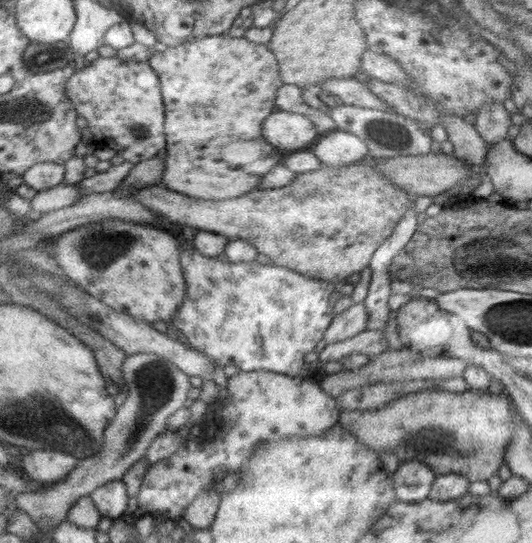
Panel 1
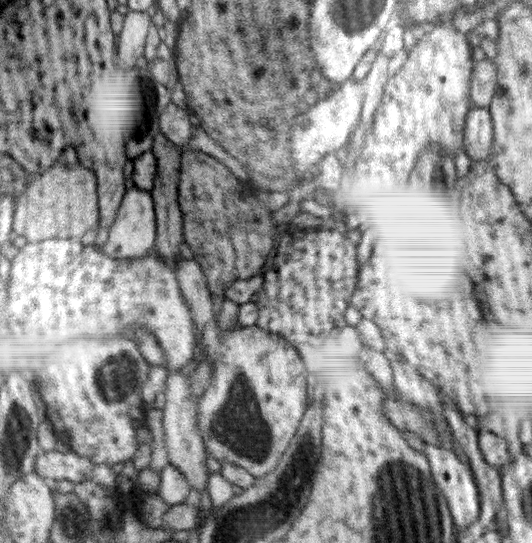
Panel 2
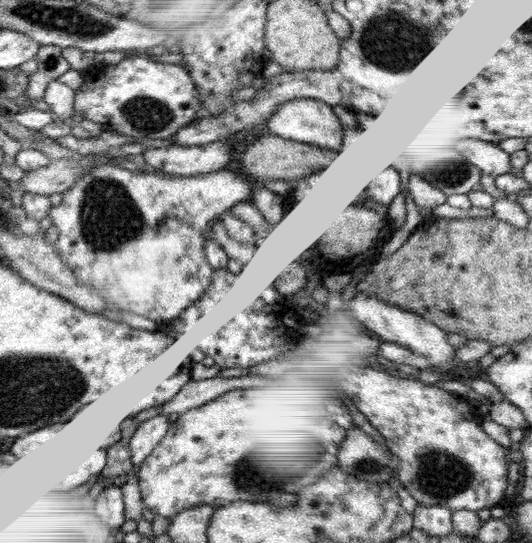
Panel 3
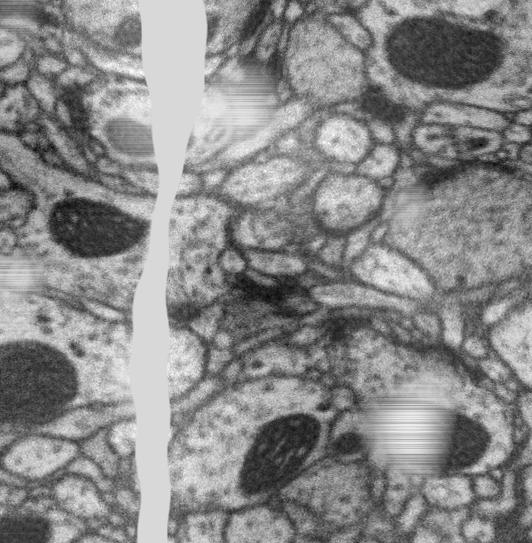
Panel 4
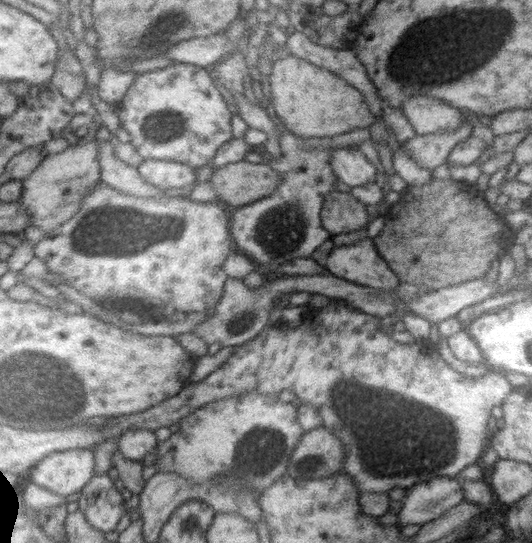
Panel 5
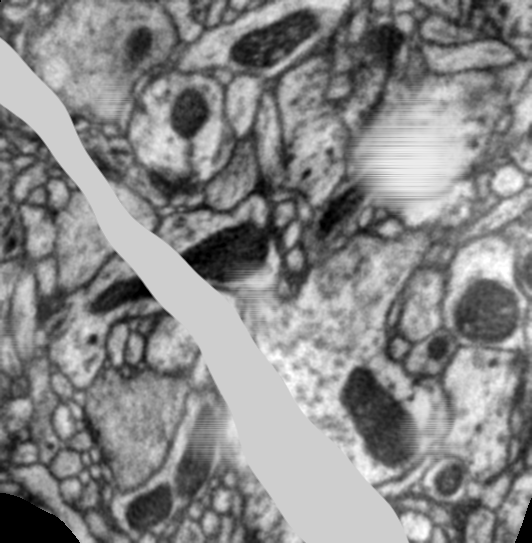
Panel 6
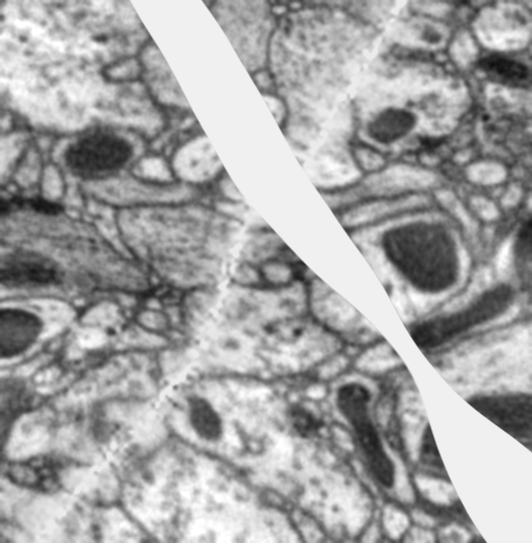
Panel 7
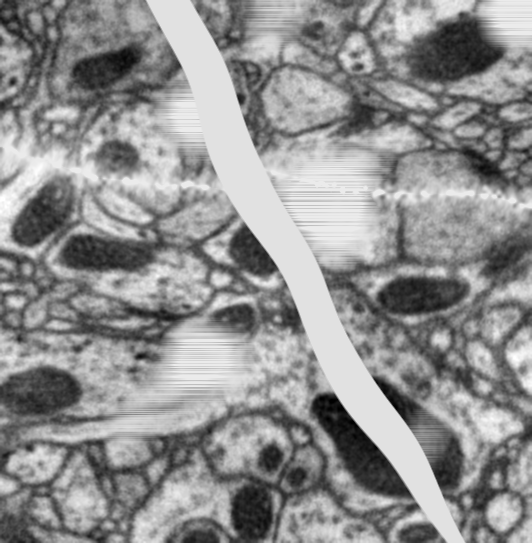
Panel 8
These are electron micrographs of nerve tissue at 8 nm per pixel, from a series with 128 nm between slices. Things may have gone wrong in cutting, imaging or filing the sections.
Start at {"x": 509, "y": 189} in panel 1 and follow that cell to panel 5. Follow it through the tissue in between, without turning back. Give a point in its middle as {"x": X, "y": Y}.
{"x": 425, "y": 117}

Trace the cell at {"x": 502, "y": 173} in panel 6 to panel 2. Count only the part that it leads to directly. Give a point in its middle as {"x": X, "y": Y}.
{"x": 418, "y": 390}

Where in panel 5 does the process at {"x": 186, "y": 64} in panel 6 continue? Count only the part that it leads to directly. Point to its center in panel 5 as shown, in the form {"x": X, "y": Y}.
{"x": 53, "y": 192}

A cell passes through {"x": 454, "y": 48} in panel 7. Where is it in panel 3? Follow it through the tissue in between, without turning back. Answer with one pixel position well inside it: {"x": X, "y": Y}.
{"x": 58, "y": 98}

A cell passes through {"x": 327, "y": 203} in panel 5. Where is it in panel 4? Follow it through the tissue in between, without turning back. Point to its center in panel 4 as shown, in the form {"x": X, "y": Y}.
{"x": 341, "y": 203}

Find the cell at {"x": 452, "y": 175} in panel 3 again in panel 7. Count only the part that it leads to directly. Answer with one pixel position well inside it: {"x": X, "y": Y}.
{"x": 97, "y": 154}

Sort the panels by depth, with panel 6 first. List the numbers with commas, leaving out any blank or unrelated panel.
6, 8, 5, 4, 3, 2, 7, 1

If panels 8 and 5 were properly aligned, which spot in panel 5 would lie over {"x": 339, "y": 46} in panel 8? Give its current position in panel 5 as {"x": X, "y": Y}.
{"x": 344, "y": 47}

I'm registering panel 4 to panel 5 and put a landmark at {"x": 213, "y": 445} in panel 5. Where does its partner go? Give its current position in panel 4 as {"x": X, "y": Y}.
{"x": 231, "y": 446}

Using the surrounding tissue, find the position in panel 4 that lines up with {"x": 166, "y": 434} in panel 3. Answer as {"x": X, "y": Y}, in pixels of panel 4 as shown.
{"x": 181, "y": 431}

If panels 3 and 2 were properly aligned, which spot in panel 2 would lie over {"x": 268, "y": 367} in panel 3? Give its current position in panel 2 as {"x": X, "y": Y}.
{"x": 345, "y": 270}

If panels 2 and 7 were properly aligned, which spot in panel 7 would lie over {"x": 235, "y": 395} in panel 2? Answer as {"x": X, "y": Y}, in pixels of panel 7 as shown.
{"x": 401, "y": 235}

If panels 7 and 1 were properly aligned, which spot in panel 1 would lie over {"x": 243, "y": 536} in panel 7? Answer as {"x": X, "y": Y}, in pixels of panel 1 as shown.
{"x": 265, "y": 531}

